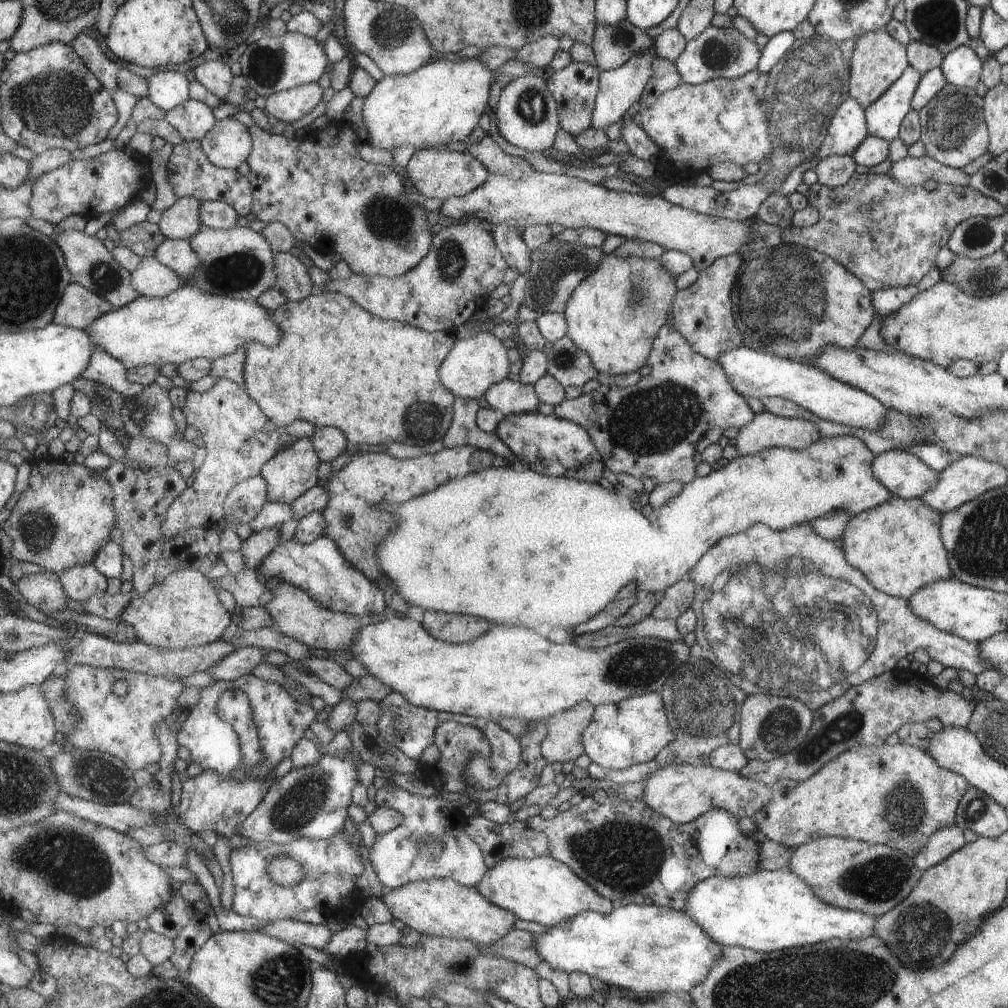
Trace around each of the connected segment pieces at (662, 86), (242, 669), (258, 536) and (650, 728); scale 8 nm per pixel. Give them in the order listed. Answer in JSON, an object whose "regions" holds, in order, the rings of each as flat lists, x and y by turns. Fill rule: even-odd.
{"regions":[[[656,56,652,68,651,80,639,98,643,107,651,107,659,100,660,96,684,84,679,69,672,61]],[[257,646,238,647,232,654,219,660,207,671,216,681,233,681,238,677,249,675,262,663,268,663,264,654,269,652]],[[274,525,270,528,263,528,253,533,246,539,241,553,245,560,245,566,256,569,262,562,262,559,280,544,280,527]],[[646,693,620,703,596,705,592,722,582,735,585,753,591,762,607,769,627,769,638,763,647,763,674,739,675,732,659,693]]]}

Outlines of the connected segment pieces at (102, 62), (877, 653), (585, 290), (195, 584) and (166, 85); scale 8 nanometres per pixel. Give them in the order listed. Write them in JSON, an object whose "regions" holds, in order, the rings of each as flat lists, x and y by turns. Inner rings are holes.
{"regions":[[[84,31,71,45,84,57,92,72,95,72,109,89,117,91,121,88,119,83,121,67,118,62,106,56,105,42,101,39,95,40,88,32]],[[810,523,790,527,782,532,772,530,763,524,755,524,748,527,746,531,720,539,714,547,711,547,704,554,703,558,696,563,696,566,687,572,686,577,692,579,696,584,696,596,691,608,694,609,697,618,701,620,701,624,698,624,694,630,696,638,694,645,691,646,692,656,719,664,728,672,727,676,731,682,744,691,747,696,766,693,780,697,792,697,807,705,814,712,827,702,842,696,848,690,848,687,862,684,867,680,874,680,875,677,884,674,886,671,896,670,896,664,901,658,920,649,926,649,931,660,941,662,945,668,954,667,957,670,969,670,976,675,987,669,994,669,987,664,987,661,983,660,983,656,979,651,979,643,967,641,937,629,929,621,916,616,906,599,889,595,880,589,876,592,875,585,867,579,867,576,864,576,860,569,848,562,843,540,821,537],[744,678,752,682,750,692,748,692,748,688,744,688],[754,684,762,686,764,692,754,692]],[[604,253,599,267,596,267,570,293,565,308,567,335,581,348,598,372,606,374,628,374,652,362,656,335,673,312,679,290,674,275,664,267,661,258,643,259,621,257,616,253]],[[180,569,172,572,159,583,152,585,148,592,135,594,132,604,124,611,122,620,132,625,138,641,163,649,183,649,214,643,226,632,231,624,231,614,220,600,212,580,203,572,194,569]],[[159,71,147,79,148,98,165,111,189,99,189,82,186,76,175,71]]]}

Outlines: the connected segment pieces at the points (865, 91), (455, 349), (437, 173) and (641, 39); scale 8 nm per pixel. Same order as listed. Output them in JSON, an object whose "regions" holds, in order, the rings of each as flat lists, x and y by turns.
{"regions":[[[886,29,872,33,864,33,856,38,857,44,851,56,851,96,854,97,866,110,875,100,888,90,900,78,904,69,910,64,907,56,907,47]],[[490,331,474,333,468,338,458,337,454,346,448,351,447,358,439,368,440,380,455,396,463,399,480,399,487,388,501,380,508,379,512,366,512,352,508,352,508,344,498,339]],[[434,147,416,150,405,167,405,172,413,186,424,196,438,198,442,202,471,193,486,183,490,176,487,168,470,153]],[[628,19,618,24,598,25,591,42,597,67,602,72,621,67,632,55,644,52,652,44,654,39]]]}

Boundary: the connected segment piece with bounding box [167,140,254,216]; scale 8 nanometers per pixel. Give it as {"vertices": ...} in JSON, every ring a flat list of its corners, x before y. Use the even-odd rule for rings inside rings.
{"vertices":[[183,140,181,144,173,146,171,157,167,163,167,179,177,197,197,197,202,202,226,201,236,209,240,216,250,214,252,204,254,204,254,186,251,184,250,177,242,175,238,169,222,169,212,164,212,161,208,160,207,153,203,151,199,140]]}

